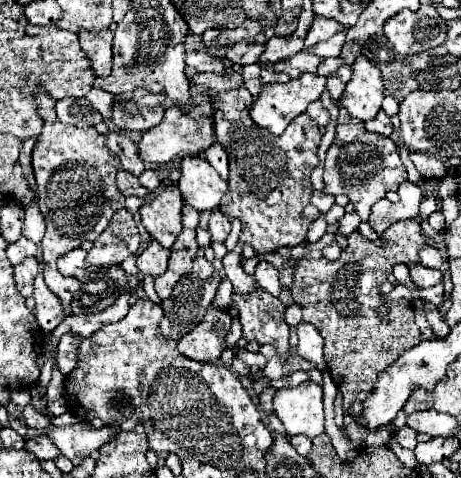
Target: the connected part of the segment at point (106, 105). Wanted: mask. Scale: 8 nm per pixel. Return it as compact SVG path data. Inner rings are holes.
M92 87L88 93L86 93L86 99L92 103L92 107L96 107L104 119L110 119L112 117L112 101L114 101L114 95L98 89L98 87Z

